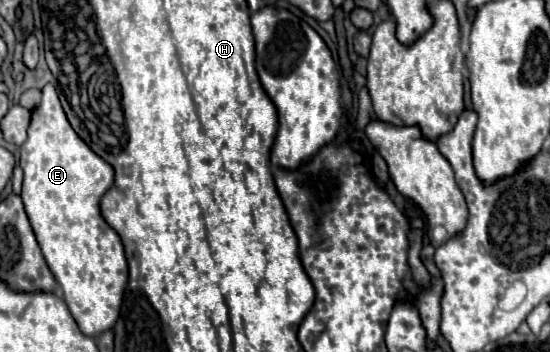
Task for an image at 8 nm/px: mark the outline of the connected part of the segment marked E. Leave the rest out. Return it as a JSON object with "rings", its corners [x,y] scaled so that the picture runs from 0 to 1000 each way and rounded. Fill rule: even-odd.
{"rings":[[[95,239],[76,250],[76,284],[58,313],[36,472],[47,494],[36,557],[87,761],[116,830],[116,858],[156,955],[185,949],[207,926],[233,801],[218,670],[182,608],[182,563],[207,523],[207,477],[131,369]]]}

